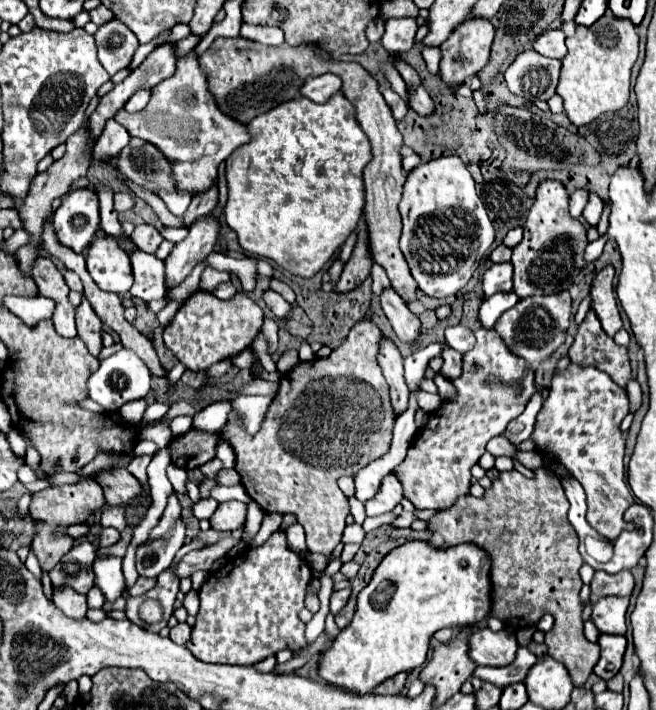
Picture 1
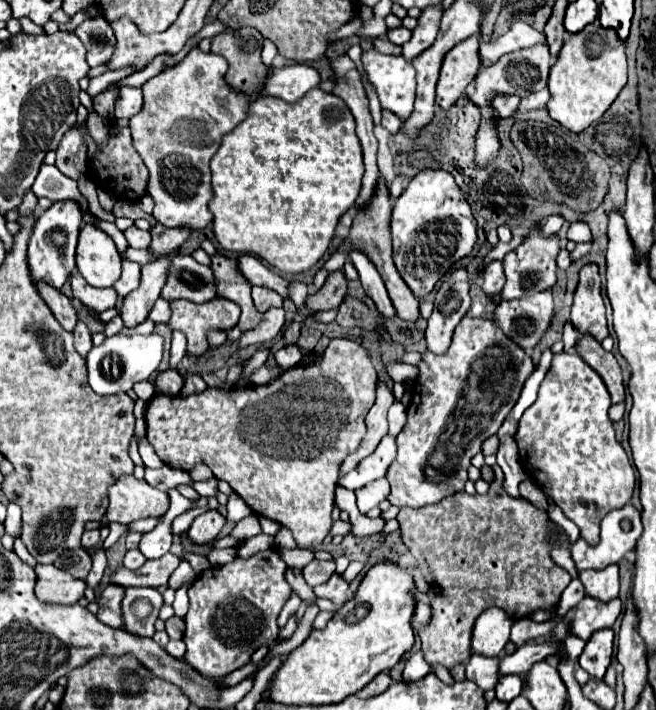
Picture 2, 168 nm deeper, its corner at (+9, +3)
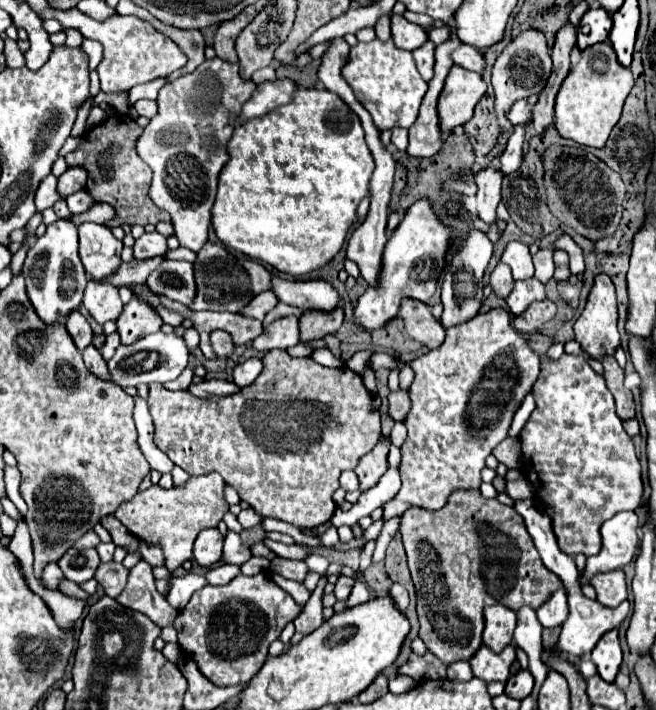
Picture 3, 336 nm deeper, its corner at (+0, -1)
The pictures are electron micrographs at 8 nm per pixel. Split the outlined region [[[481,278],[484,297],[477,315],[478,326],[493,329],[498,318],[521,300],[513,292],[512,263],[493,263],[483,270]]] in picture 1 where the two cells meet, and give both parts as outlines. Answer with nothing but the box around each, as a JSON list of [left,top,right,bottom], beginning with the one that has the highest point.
[[481,262,513,298],[477,291,521,329]]

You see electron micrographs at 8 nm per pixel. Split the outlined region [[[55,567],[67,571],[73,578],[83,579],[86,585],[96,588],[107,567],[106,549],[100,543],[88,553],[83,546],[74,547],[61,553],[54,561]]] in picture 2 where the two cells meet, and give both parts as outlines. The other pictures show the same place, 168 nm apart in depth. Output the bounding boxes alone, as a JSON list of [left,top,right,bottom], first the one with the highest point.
[[84,543,108,588],[54,546,92,579]]

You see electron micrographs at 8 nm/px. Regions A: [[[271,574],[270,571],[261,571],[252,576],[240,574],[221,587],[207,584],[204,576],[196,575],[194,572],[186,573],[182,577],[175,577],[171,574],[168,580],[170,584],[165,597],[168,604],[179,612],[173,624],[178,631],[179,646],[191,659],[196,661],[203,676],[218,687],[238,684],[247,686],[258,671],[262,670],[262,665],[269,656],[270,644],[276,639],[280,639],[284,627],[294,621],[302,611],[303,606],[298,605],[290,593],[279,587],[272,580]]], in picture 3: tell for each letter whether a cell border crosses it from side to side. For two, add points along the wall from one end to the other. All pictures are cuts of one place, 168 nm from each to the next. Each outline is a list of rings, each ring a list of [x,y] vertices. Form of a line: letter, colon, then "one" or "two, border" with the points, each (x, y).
A: two, border (206, 584), (202, 585), (191, 595), (188, 602), (179, 612)

